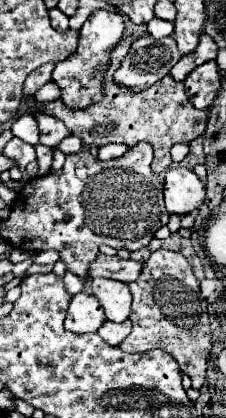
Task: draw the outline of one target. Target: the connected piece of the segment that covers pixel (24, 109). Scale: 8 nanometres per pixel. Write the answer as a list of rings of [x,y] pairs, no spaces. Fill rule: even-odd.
[[[122,39],[118,47],[112,51],[112,67],[106,71],[106,95],[104,101],[88,107],[86,111],[72,111],[62,101],[52,101],[52,103],[34,103],[32,107],[28,101],[24,101],[22,95],[22,105],[18,109],[18,115],[24,113],[46,113],[62,119],[66,125],[70,125],[74,135],[82,135],[80,139],[88,147],[102,147],[108,143],[124,143],[128,147],[138,145],[140,141],[146,141],[154,147],[154,173],[162,173],[164,169],[170,167],[172,157],[170,157],[170,147],[174,143],[190,143],[196,137],[204,135],[206,131],[206,121],[208,113],[194,109],[194,105],[188,101],[184,93],[184,83],[172,81],[170,75],[166,75],[160,83],[156,83],[152,89],[144,89],[140,93],[132,93],[120,85],[114,83],[114,71],[118,69],[120,61],[124,55],[130,51],[132,39]],[[112,125],[112,131],[108,131]]]

